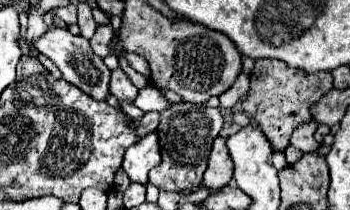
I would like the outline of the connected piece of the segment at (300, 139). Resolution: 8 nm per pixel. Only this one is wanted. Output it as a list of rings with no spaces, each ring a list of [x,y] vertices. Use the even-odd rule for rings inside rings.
[[[314,120],[310,122],[304,122],[300,126],[294,128],[294,134],[290,136],[290,144],[302,152],[316,152],[316,148],[320,146],[316,140],[314,140],[314,130],[318,128],[318,124]]]

